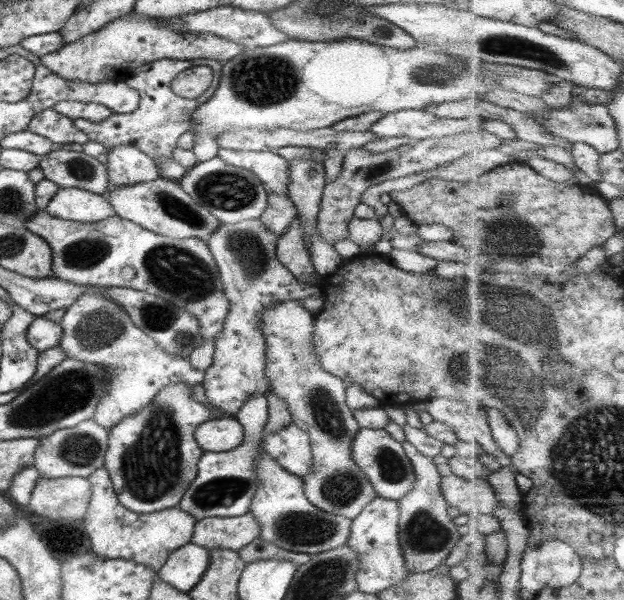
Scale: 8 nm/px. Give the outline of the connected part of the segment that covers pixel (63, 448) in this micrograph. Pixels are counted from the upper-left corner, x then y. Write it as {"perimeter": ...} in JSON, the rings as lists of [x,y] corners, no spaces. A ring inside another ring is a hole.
{"perimeter":[[[92,419],[80,421],[72,428],[56,429],[54,433],[38,438],[33,457],[34,468],[40,476],[48,479],[68,476],[87,478],[94,469],[103,467],[107,435],[107,430],[96,425]]]}

